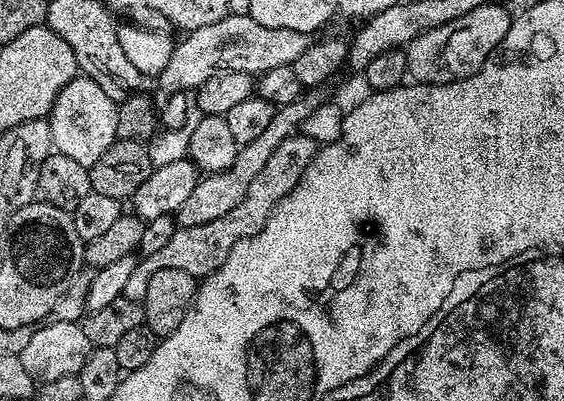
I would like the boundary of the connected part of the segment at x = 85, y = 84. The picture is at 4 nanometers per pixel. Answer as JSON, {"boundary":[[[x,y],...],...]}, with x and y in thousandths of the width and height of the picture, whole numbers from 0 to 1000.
{"boundary":[[[145,185],[133,192],[101,234],[87,282],[96,377],[115,384],[115,394],[129,394],[129,404],[144,404],[144,414],[161,419],[186,374],[207,347],[207,274],[211,259],[172,204],[165,204]]]}

